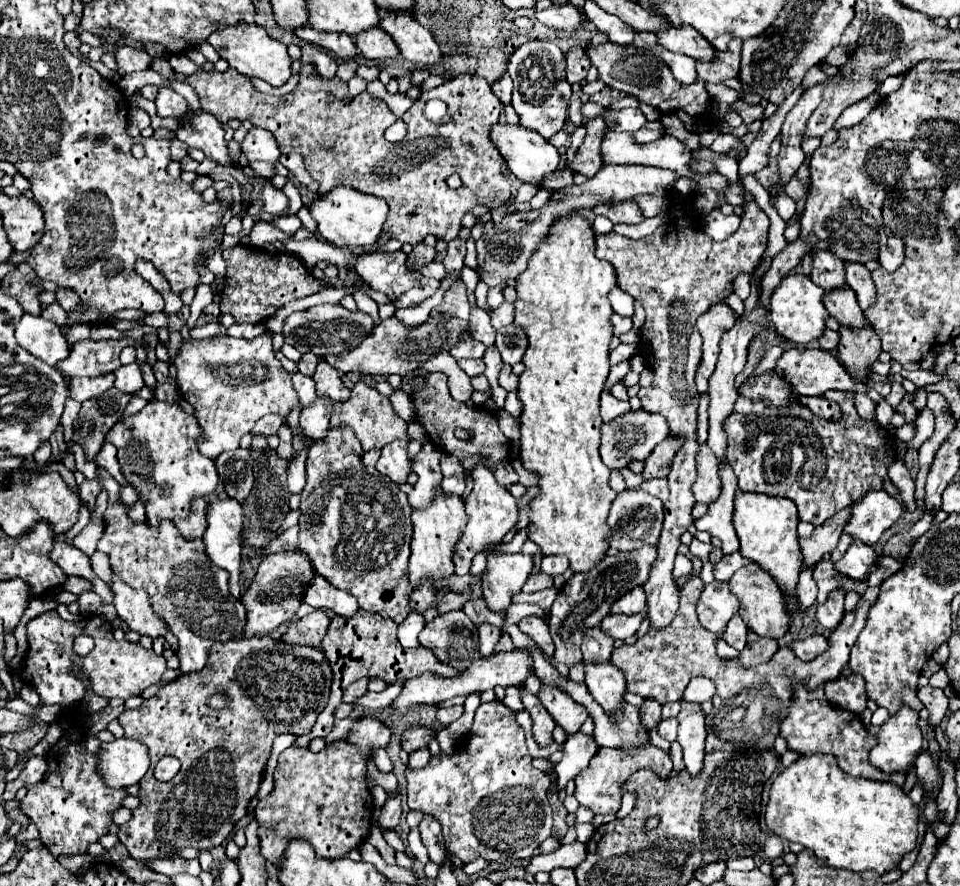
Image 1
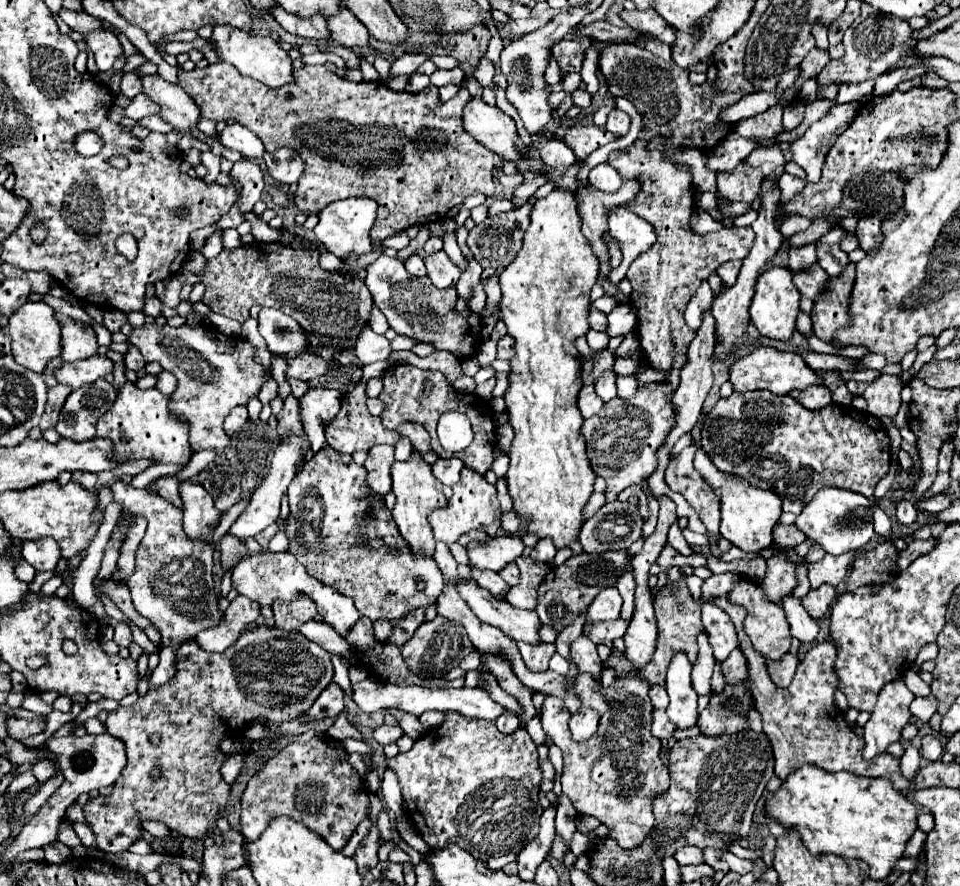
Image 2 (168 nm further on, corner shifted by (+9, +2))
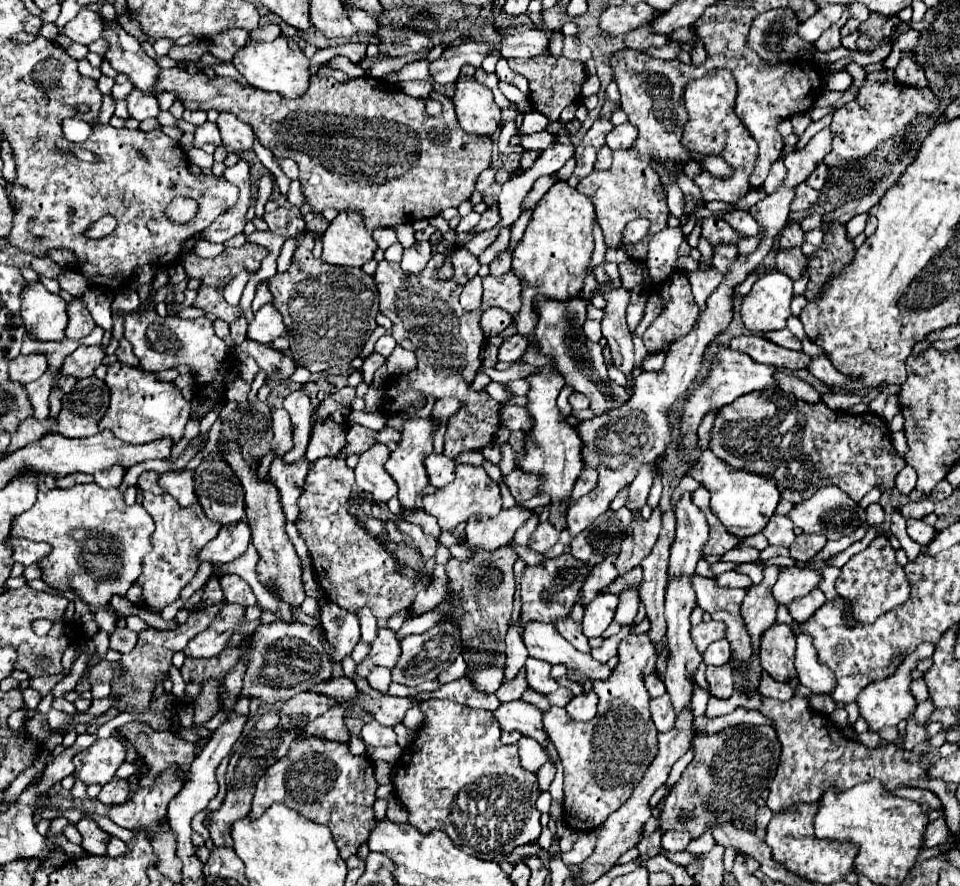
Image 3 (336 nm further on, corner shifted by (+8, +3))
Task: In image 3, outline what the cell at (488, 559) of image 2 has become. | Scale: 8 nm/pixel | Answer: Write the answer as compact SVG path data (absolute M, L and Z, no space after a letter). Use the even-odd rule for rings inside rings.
M522 506L502 510L496 518L474 516L470 518L470 522L466 522L466 544L472 552L494 552L502 546L510 546L516 530L524 526L530 516L532 512Z

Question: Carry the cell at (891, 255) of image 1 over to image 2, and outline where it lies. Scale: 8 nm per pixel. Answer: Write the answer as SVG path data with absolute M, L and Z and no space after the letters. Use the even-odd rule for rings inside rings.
M861 217L857 223L857 241L859 247L867 253L881 241L881 221L877 217Z

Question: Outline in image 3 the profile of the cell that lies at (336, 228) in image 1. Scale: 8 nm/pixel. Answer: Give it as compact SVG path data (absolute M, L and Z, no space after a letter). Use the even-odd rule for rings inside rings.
M340 212L324 232L322 260L338 266L362 266L378 248L360 212Z

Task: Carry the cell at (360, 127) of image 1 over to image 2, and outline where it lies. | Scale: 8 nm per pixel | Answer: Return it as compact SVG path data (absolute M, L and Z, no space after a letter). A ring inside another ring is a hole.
M217 63L193 71L179 69L179 85L197 103L203 117L213 121L235 119L259 135L267 151L289 147L301 155L305 169L297 181L293 201L303 213L319 213L325 205L347 197L373 199L377 203L377 217L371 229L371 243L375 249L383 239L405 231L407 227L443 219L453 205L461 205L469 195L485 193L487 197L493 197L495 155L463 129L461 113L465 103L471 99L467 89L459 89L453 99L439 103L439 91L435 85L429 85L417 95L397 93L379 81L351 83L327 71L323 65L305 65L303 69L293 71L293 77L295 83L271 89L251 77L243 77L229 63Z

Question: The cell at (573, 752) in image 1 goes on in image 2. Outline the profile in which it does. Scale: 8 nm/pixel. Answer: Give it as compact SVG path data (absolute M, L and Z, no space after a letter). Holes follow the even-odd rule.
M579 709L569 719L569 729L571 729L573 739L579 741L579 743L587 741L597 731L597 723L599 723L597 711L581 711Z

